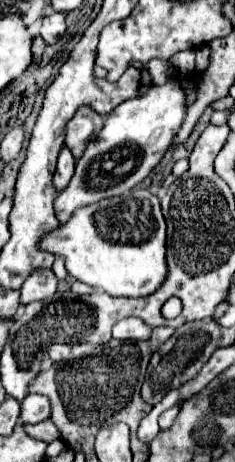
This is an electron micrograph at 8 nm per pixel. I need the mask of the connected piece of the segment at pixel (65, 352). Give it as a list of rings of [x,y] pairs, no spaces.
[[[56,343],[49,347],[48,354],[55,362],[68,362],[71,359],[72,347],[72,344]]]

